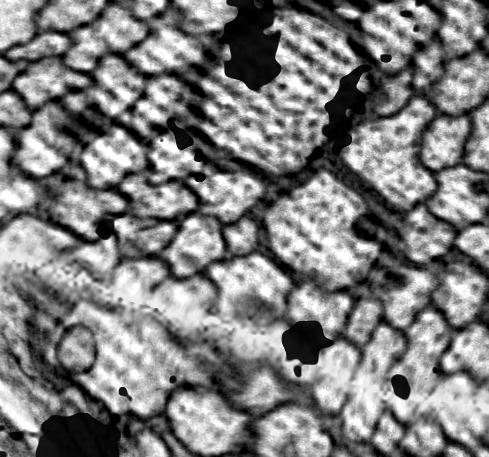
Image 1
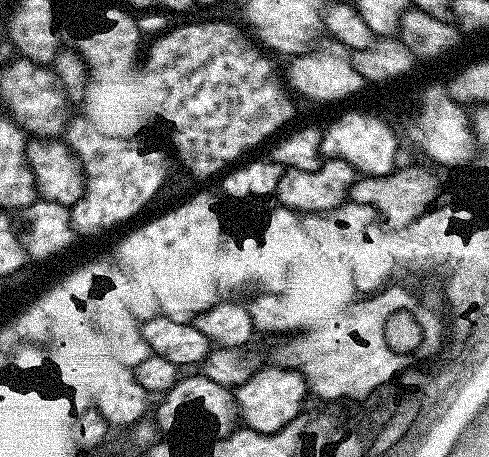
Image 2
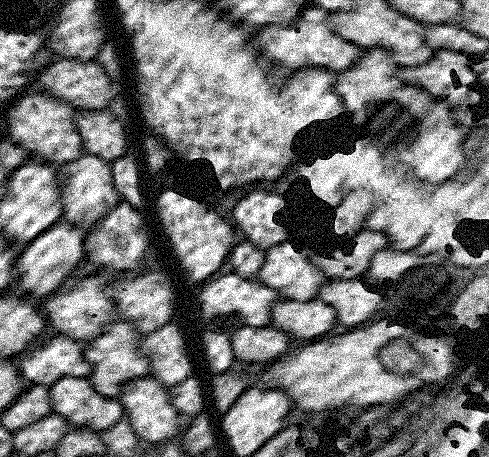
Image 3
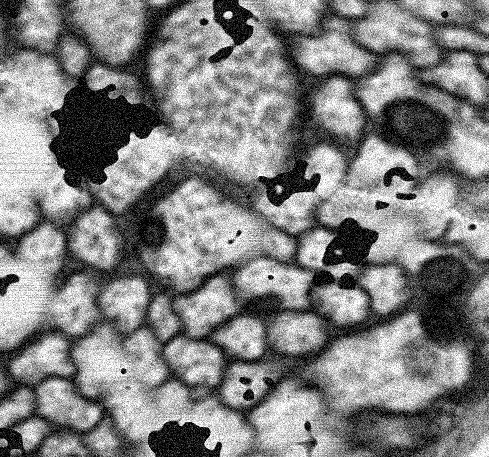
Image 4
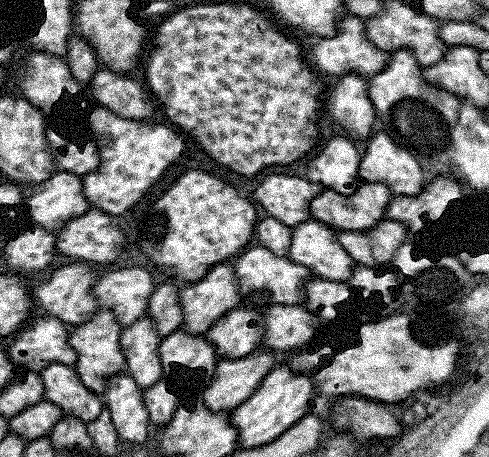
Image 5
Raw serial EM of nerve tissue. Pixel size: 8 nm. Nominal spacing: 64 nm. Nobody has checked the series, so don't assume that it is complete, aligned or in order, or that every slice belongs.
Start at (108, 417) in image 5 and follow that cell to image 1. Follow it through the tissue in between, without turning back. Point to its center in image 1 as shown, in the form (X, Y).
(386, 435)

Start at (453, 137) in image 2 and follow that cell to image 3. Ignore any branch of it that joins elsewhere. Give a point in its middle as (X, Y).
(439, 155)

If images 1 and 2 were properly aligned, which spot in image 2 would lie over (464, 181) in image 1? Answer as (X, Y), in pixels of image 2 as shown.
(39, 219)

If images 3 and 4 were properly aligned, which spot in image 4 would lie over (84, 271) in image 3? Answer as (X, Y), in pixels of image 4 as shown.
(71, 268)

